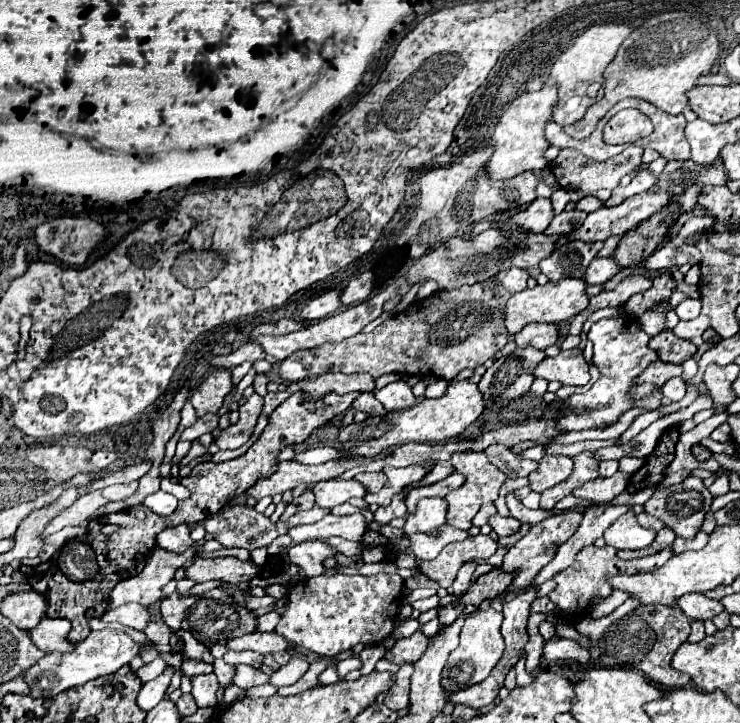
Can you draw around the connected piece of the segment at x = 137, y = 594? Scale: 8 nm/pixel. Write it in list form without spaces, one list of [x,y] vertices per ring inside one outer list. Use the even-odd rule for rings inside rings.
[[[157,548],[153,552],[153,560],[147,562],[141,574],[133,578],[121,580],[109,594],[109,608],[117,608],[121,604],[137,602],[141,606],[153,606],[163,600],[163,586],[175,576],[175,570],[185,566],[185,562],[193,558],[193,548],[183,554],[167,552]]]

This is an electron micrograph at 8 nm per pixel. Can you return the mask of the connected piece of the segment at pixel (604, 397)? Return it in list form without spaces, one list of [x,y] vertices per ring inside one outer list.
[[[615,316],[615,318],[603,318],[589,330],[589,340],[595,344],[593,348],[593,362],[601,370],[601,378],[583,394],[573,394],[565,402],[553,402],[561,404],[565,408],[581,408],[579,414],[565,412],[561,416],[561,430],[583,430],[583,428],[603,428],[615,424],[621,414],[633,406],[641,408],[657,408],[661,406],[661,390],[653,392],[649,400],[629,400],[627,392],[633,386],[633,380],[653,362],[657,360],[657,352],[649,348],[649,336],[641,330],[639,322],[631,316]]]

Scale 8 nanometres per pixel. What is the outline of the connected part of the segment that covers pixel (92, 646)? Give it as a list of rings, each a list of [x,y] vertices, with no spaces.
[[[103,628],[99,632],[91,632],[83,642],[77,644],[77,648],[73,652],[45,654],[23,676],[25,676],[25,680],[27,680],[29,688],[31,688],[33,698],[51,698],[51,696],[57,696],[57,694],[61,694],[61,692],[65,692],[69,688],[81,686],[81,684],[85,684],[89,680],[95,680],[99,676],[109,676],[109,674],[117,672],[121,666],[127,666],[133,658],[141,656],[141,648],[143,648],[143,644],[135,642],[129,634],[125,634],[121,630]]]

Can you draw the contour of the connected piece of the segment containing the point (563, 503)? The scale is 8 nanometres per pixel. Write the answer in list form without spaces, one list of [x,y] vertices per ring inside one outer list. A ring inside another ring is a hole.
[[[570,494],[569,496],[566,496],[562,500],[560,500],[555,505],[555,509],[557,508],[558,510],[569,510],[570,508],[575,506],[589,507],[589,501],[576,498],[575,496]]]

